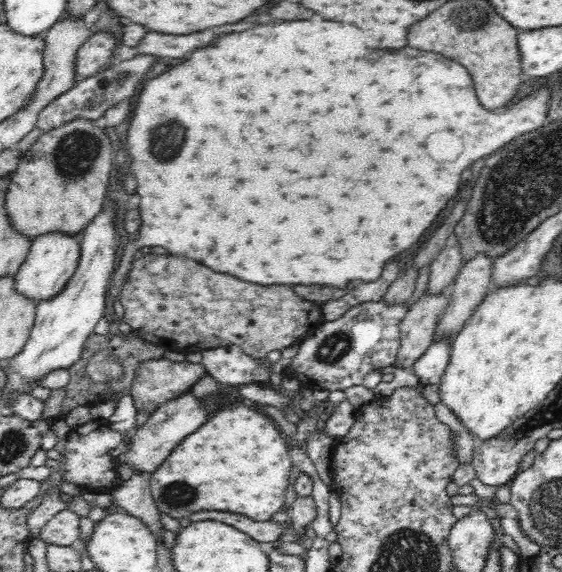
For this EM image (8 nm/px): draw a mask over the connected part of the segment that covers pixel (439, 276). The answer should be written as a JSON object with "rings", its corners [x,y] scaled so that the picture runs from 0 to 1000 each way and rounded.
{"rings":[[[806,411],[765,467],[758,512],[767,516],[795,512],[799,498],[811,490],[824,460],[813,414]]]}

